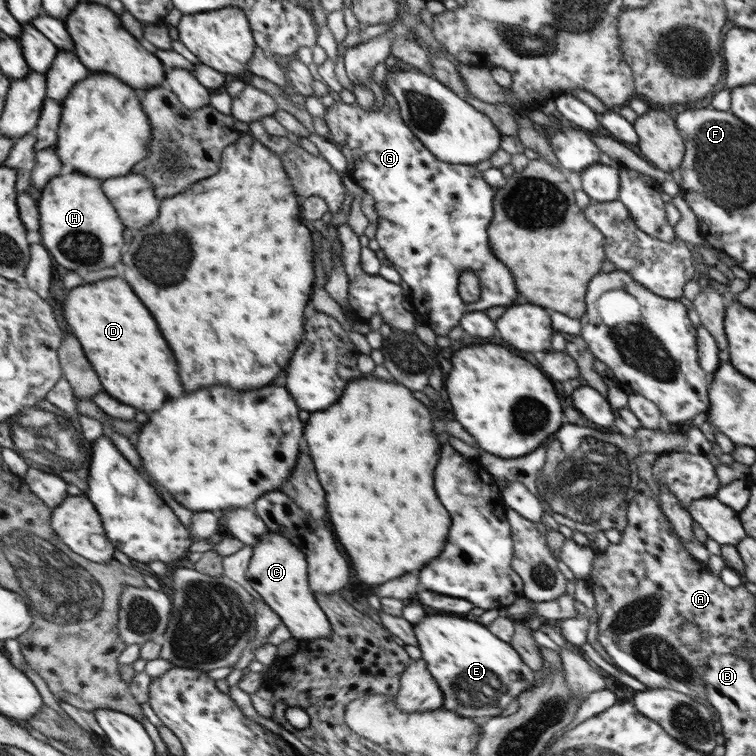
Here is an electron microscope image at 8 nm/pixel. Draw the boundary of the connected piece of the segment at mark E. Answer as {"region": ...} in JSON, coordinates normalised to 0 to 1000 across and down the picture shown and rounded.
{"region":[[[570,812],[546,825],[546,839],[552,844],[556,870],[563,873],[569,892],[585,913],[585,937],[615,950],[660,947],[660,942],[705,899],[702,884],[689,876],[673,851],[657,847],[631,823]]]}

